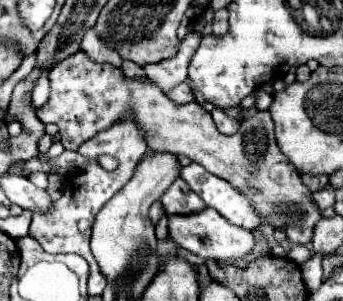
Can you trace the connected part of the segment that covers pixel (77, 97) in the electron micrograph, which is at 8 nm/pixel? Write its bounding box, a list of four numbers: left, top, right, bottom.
[37,51,322,245]

